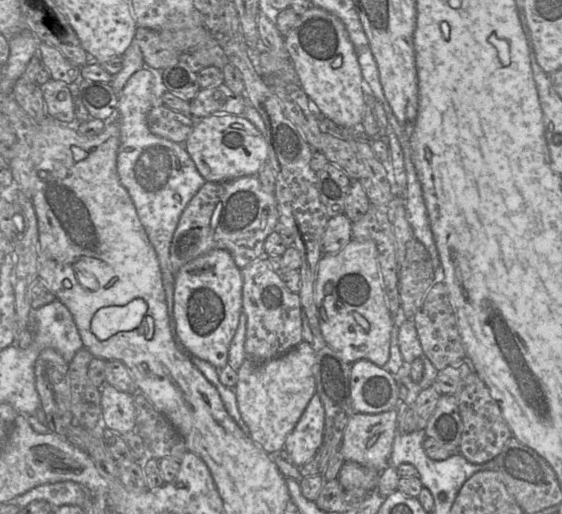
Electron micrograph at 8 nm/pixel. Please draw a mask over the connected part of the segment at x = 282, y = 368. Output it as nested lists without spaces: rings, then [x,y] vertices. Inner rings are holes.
[[[302,341],[292,350],[263,363],[245,359],[237,370],[234,390],[240,414],[252,440],[268,454],[278,454],[285,448],[287,435],[316,393],[315,360],[313,345]]]

